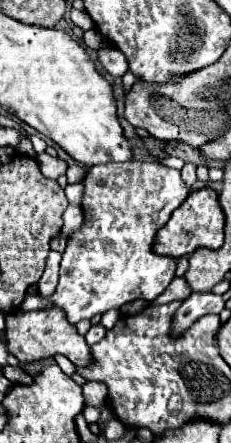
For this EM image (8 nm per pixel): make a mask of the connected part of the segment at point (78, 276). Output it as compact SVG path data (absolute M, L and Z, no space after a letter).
M139 161L95 165L87 171L83 185L81 204L83 225L67 243L61 261L59 287L49 297L51 299L49 307L61 307L73 325L81 319L91 319L97 313L105 313L113 307L121 307L135 299L153 301L157 295L165 291L165 287L175 277L177 259L157 255L153 251L153 241L157 231L169 221L171 213L189 195L189 189L183 185L181 173L177 169L169 169L159 163L139 163Z

